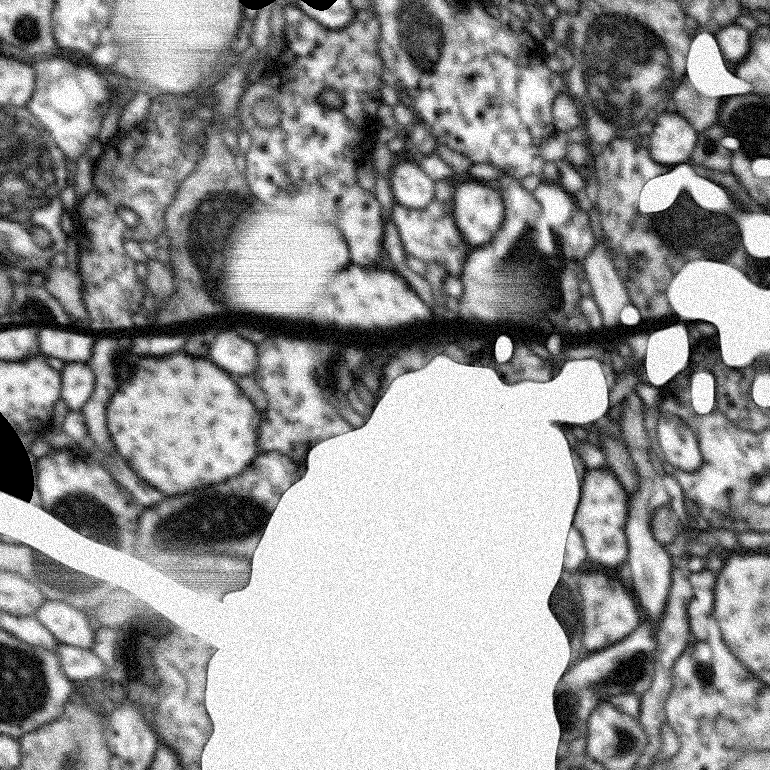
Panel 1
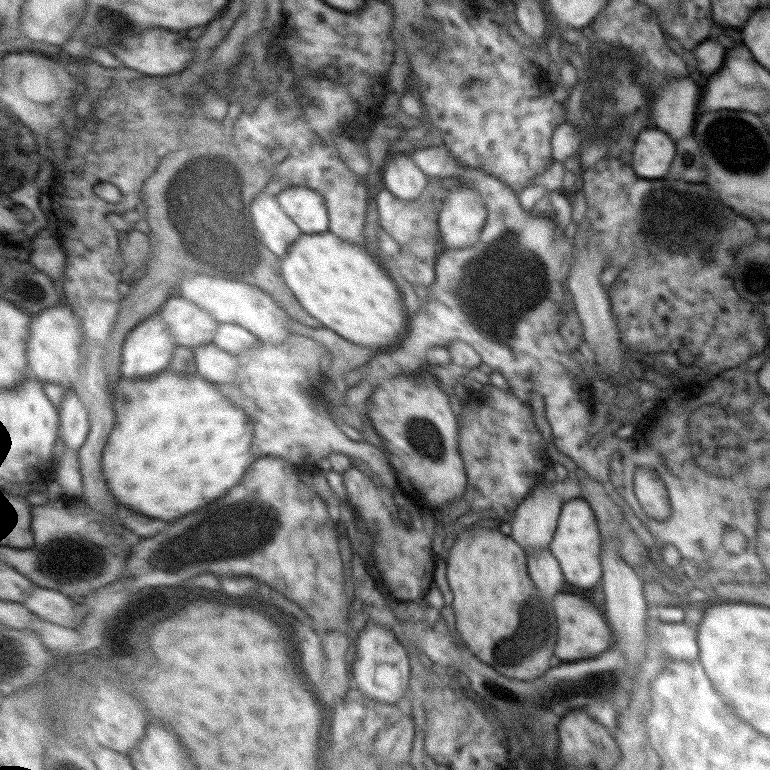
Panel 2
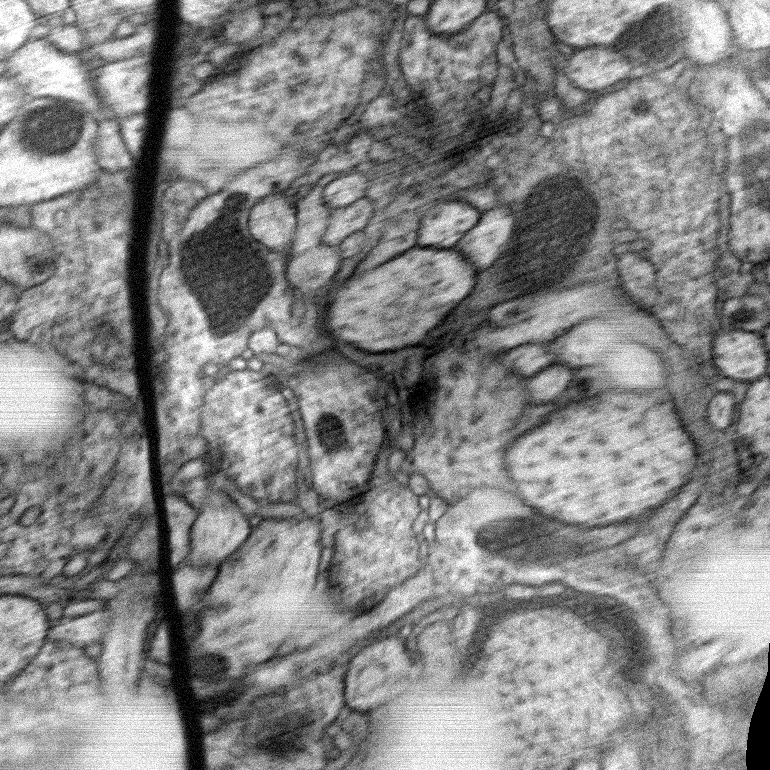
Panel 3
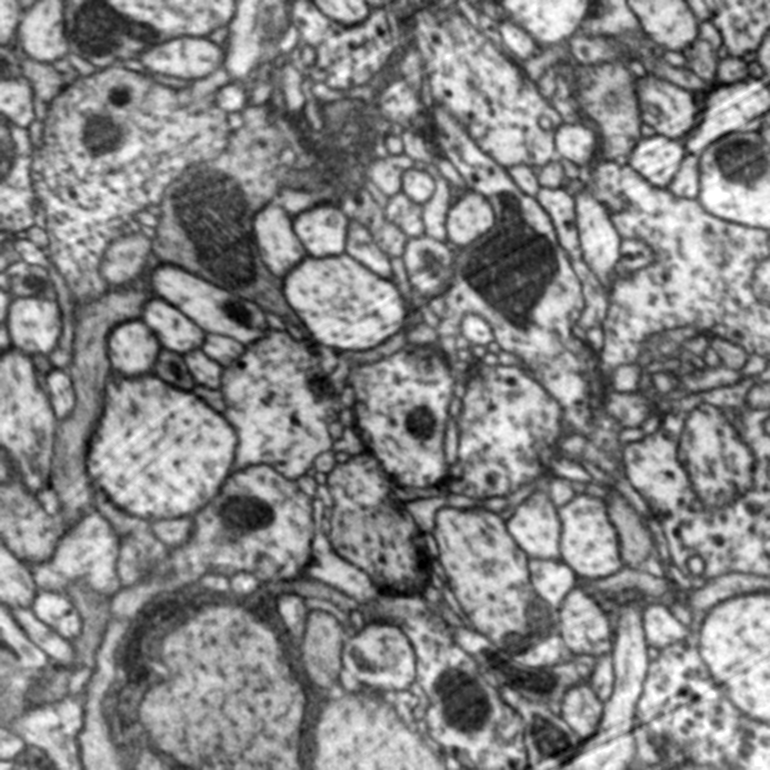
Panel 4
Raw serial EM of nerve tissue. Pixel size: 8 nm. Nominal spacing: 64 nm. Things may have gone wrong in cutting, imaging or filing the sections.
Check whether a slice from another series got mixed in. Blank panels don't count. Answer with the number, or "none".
none

